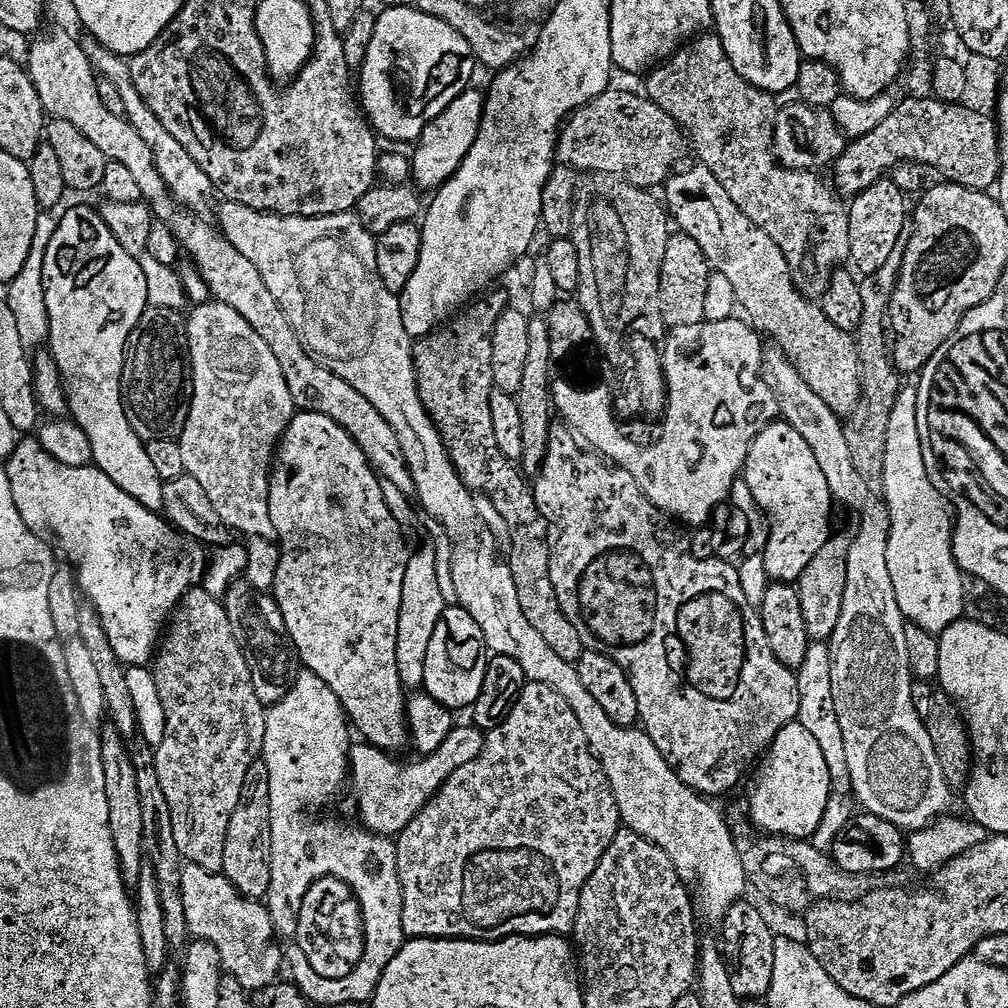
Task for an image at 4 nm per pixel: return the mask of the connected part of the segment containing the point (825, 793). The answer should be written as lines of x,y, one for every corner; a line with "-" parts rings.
797,722
785,726
755,765
751,776
746,816
760,832
769,836
814,837
833,795
830,770
813,734

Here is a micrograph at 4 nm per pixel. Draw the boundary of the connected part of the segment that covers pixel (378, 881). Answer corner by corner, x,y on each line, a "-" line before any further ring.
392,856
388,860
380,860
380,868
372,872
372,880
368,884
356,884
352,890
352,896
360,903
361,914
364,918
365,954
372,964
364,962
364,968
372,968
372,972
362,972
356,968
344,980
331,980
322,978
317,971
312,969
312,980
308,980
308,972
300,972
300,983
297,988
305,996
316,996
316,1006
319,1005
324,996
328,998
332,1006
339,1004
360,1004
371,1001
376,995
376,987
380,979
376,977
376,972
383,974
386,966
400,953
400,949
406,943
406,935
402,926
402,902
404,901
404,891
400,885
400,875
398,870
392,872

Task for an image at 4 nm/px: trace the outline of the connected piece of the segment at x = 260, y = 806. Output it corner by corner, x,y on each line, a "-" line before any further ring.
254,766
246,774
242,798
238,798
238,810
234,810
234,818
230,818
230,830
226,830
222,875
248,900
260,902
270,890
270,860
270,782
263,767

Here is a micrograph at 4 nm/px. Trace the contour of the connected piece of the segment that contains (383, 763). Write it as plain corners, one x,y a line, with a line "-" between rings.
475,726
468,728
453,727
452,733
442,742
442,746
430,756
425,756
419,762
421,764
395,764
391,760
389,753
383,748
376,748
367,742
353,743
350,748
350,788
356,791
356,804
360,807
360,816
363,827
369,832
376,833
377,836
399,837
410,826
410,822
416,819
417,814
424,809
428,801
436,795
436,792
444,785
445,781
466,762
474,762
478,754
482,754
484,749
485,733

